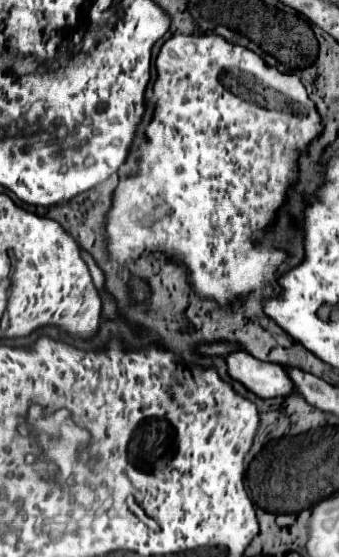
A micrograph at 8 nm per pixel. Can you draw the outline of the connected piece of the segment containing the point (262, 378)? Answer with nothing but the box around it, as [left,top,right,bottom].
[227,351,295,397]

